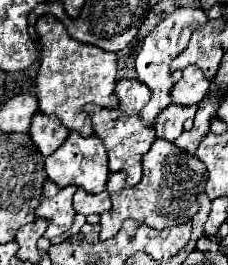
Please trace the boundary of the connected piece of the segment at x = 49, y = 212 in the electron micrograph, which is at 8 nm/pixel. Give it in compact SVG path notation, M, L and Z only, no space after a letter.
M71 185L71 187L61 189L59 195L53 199L41 199L37 215L45 217L51 223L45 231L47 239L63 235L65 231L71 229L71 223L75 217L75 209L73 209L73 193L75 191L77 191L77 187Z

